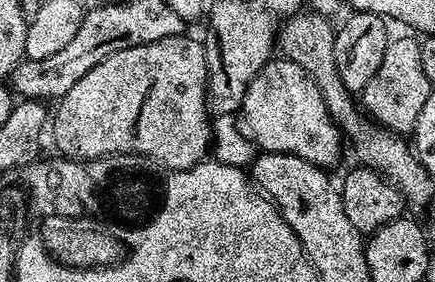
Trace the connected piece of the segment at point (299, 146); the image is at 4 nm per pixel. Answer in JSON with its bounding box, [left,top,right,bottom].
[240,56,344,168]

